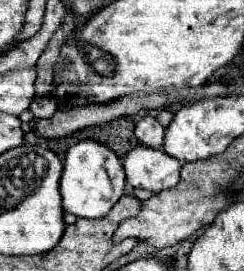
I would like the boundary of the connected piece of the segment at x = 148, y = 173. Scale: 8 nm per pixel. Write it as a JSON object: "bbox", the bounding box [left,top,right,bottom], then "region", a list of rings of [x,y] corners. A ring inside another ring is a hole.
{"bbox":[123,146,181,192],"region":[[[135,146],[123,160],[127,184],[149,192],[161,192],[179,182],[181,162],[163,150],[147,150]]]}

